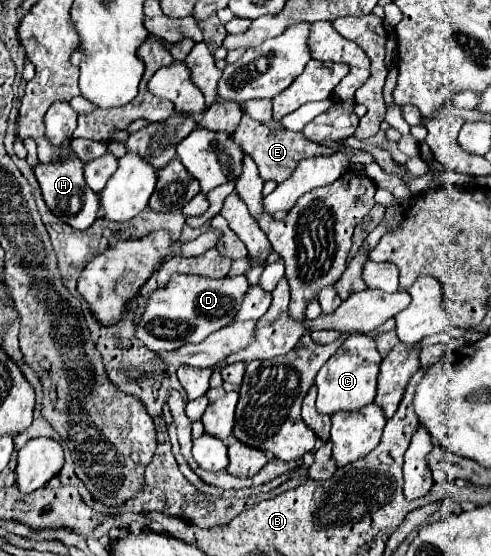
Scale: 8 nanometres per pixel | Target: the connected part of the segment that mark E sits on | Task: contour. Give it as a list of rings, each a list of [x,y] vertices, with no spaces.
[[[246,113],[234,133],[234,139],[236,143],[240,143],[240,147],[252,155],[252,159],[256,161],[258,165],[258,171],[260,171],[260,177],[264,181],[276,181],[276,183],[284,183],[296,169],[298,161],[300,159],[306,159],[306,157],[316,157],[316,155],[332,155],[336,153],[336,149],[332,147],[326,147],[326,145],[320,145],[320,143],[312,143],[308,139],[304,139],[300,133],[294,133],[294,131],[288,131],[288,129],[282,129],[282,127],[272,127],[268,123],[256,123],[254,119],[250,119]]]

